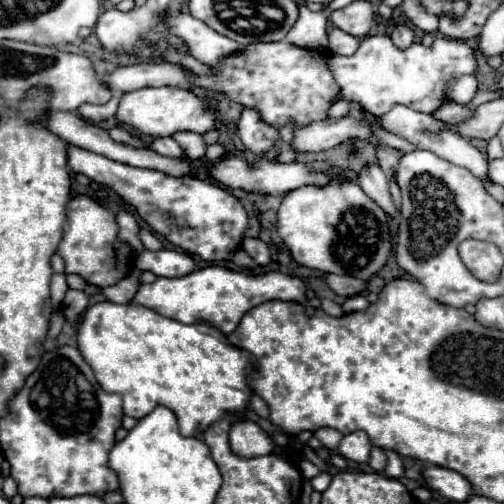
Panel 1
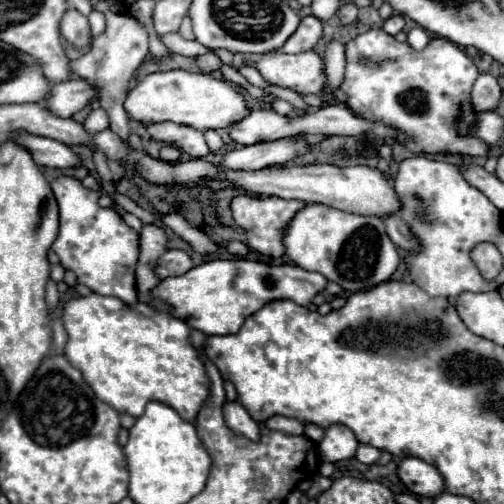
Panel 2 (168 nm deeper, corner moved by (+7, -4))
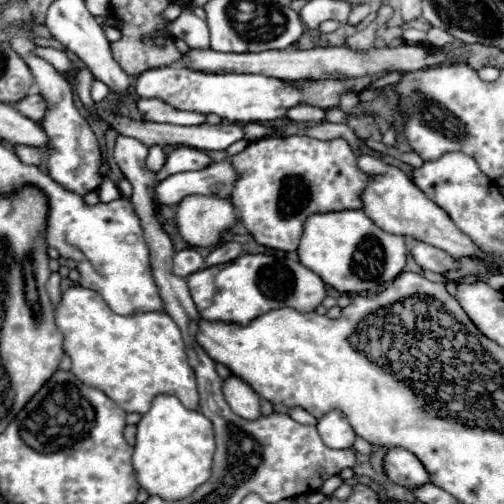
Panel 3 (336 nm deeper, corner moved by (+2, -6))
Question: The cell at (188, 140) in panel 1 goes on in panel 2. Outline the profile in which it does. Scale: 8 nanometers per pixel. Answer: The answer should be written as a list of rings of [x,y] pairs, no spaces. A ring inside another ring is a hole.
[[[158,122],[158,124],[148,124],[146,128],[152,140],[172,144],[182,152],[190,154],[192,158],[204,158],[210,152],[204,134],[190,126],[180,126],[174,122]]]

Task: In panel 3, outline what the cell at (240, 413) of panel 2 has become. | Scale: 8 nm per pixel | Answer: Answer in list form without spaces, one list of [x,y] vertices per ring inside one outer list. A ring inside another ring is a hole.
[[[231,374],[229,378],[225,378],[223,394],[225,394],[227,404],[237,416],[245,420],[255,420],[261,416],[257,392],[253,392],[253,388],[249,388],[249,384],[245,384],[245,380],[241,380],[239,376]]]

